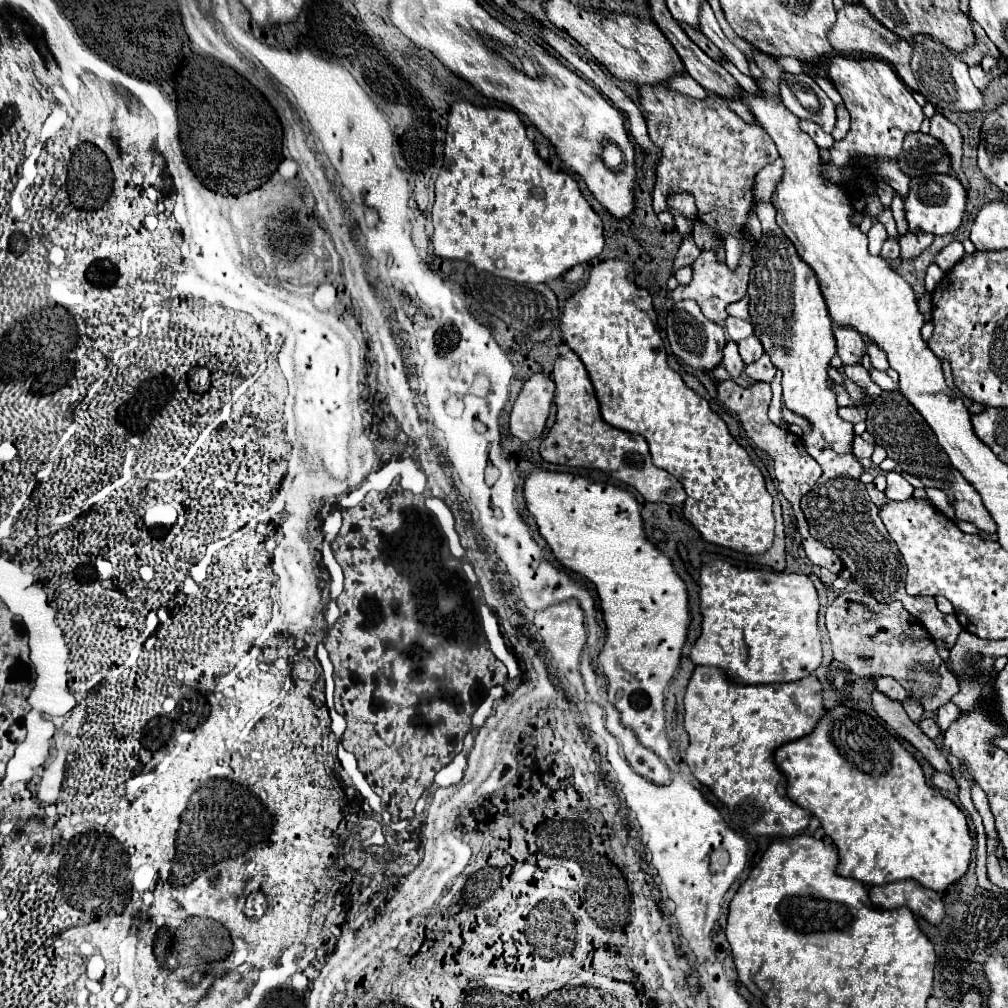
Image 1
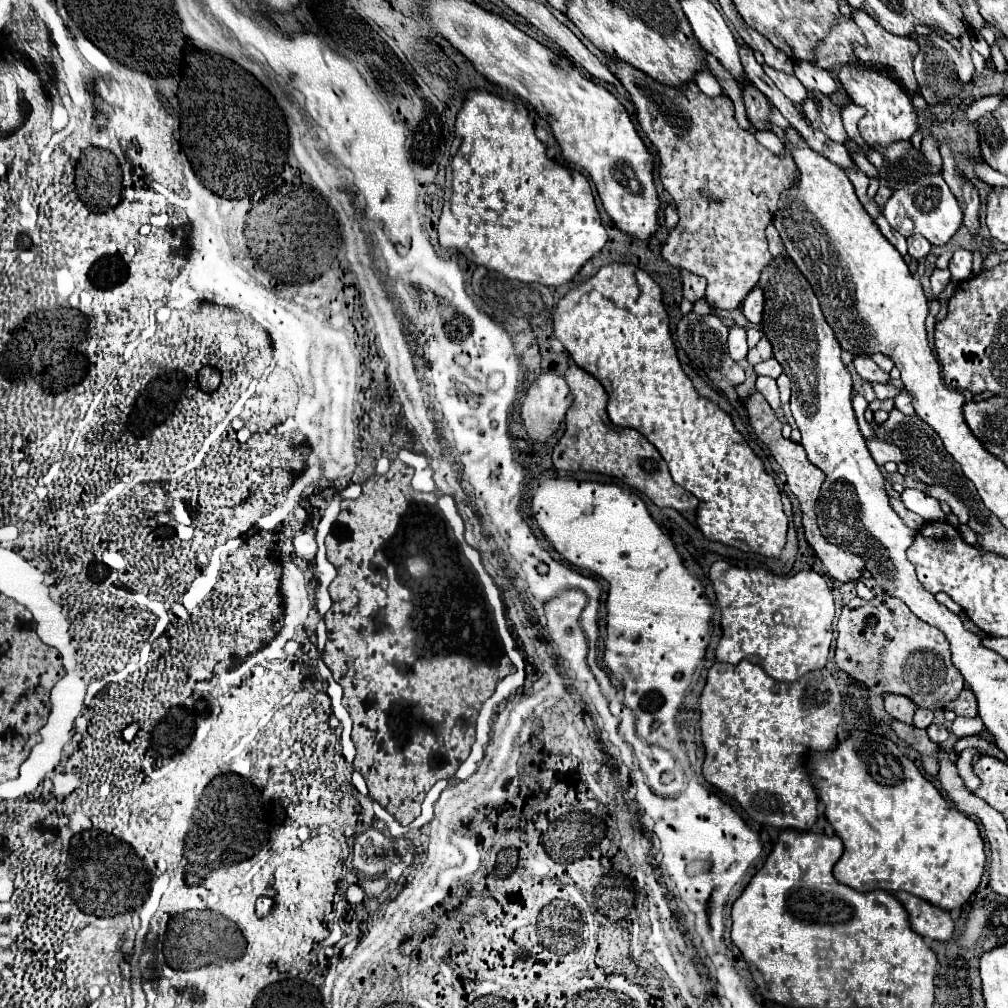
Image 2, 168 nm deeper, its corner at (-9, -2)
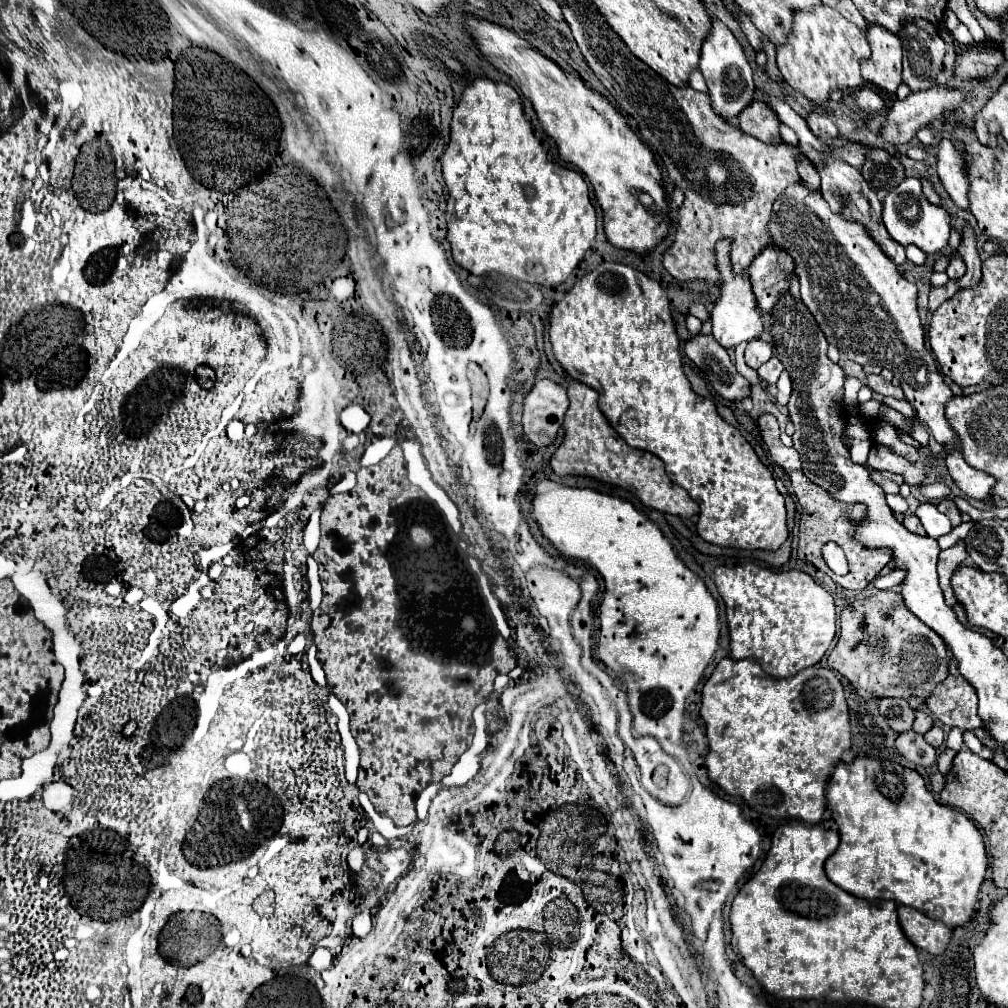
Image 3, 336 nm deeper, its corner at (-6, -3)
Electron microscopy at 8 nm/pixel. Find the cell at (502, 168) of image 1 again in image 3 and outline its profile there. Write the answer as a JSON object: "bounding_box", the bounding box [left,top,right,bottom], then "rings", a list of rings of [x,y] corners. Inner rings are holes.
{"bounding_box":[441,79,597,287],"rings":[[[477,79],[467,91],[463,91],[463,97],[453,111],[450,141],[441,163],[449,191],[445,211],[447,241],[451,243],[457,265],[473,275],[495,271],[533,285],[557,287],[581,263],[585,251],[595,239],[597,223],[587,183],[581,173],[565,167],[559,171],[559,167],[547,159],[533,127],[523,115],[521,99],[511,85]]]}

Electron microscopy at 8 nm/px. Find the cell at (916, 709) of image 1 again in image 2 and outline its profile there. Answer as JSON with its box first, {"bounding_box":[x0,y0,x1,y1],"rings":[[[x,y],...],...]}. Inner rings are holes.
{"bounding_box":[914,708,932,730],"rings":[[[918,708],[916,714],[914,714],[914,726],[926,730],[930,724],[932,724],[932,712],[924,710],[924,708]]]}

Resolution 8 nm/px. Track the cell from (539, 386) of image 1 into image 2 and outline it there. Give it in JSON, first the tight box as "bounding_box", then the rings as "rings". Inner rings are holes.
{"bounding_box":[522,372,572,442],"rings":[[[556,372],[540,374],[528,388],[522,404],[522,420],[528,436],[536,442],[548,440],[562,424],[570,404],[572,394],[564,378]]]}

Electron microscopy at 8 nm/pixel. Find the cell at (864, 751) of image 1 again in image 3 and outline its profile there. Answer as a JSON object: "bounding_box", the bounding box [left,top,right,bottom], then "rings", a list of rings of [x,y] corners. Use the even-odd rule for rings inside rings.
{"bounding_box":[825,757,987,929],"rings":[[[857,757],[851,765],[847,763],[841,763],[835,767],[831,779],[829,779],[829,785],[827,785],[827,807],[833,815],[833,821],[837,823],[837,829],[839,829],[839,835],[841,835],[841,843],[835,851],[835,855],[831,855],[825,863],[825,873],[827,877],[841,889],[845,889],[847,893],[855,895],[855,897],[861,897],[861,899],[891,899],[895,903],[901,903],[901,905],[909,905],[917,911],[923,911],[927,917],[931,919],[939,919],[943,921],[947,927],[955,929],[963,923],[967,923],[973,913],[975,913],[975,903],[977,903],[977,893],[981,889],[981,883],[985,879],[985,871],[987,871],[987,853],[985,853],[985,841],[983,841],[983,835],[979,833],[979,829],[975,827],[975,823],[963,815],[961,811],[957,809],[951,809],[947,805],[941,805],[939,801],[935,801],[933,793],[925,787],[925,779],[915,771],[915,769],[909,769],[909,767],[903,767],[895,761],[889,761],[889,759],[875,759],[875,757]]]}

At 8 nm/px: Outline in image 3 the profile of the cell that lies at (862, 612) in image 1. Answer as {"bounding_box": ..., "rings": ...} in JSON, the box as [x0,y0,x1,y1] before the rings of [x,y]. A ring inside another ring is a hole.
{"bounding_box":[827,589,949,709],"rings":[[[887,589],[867,599],[855,599],[841,611],[839,619],[839,641],[827,663],[847,677],[861,697],[901,697],[913,709],[919,709],[925,705],[927,695],[947,677],[949,651],[945,641],[905,607],[897,591]]]}

